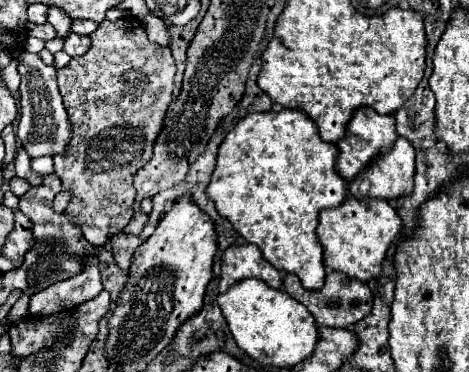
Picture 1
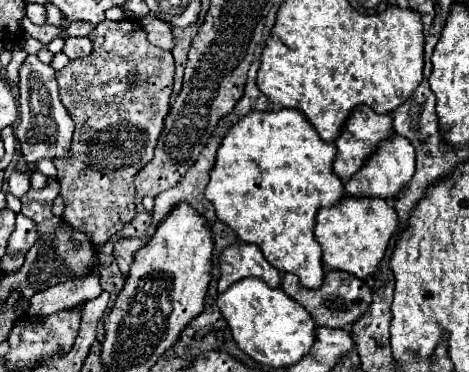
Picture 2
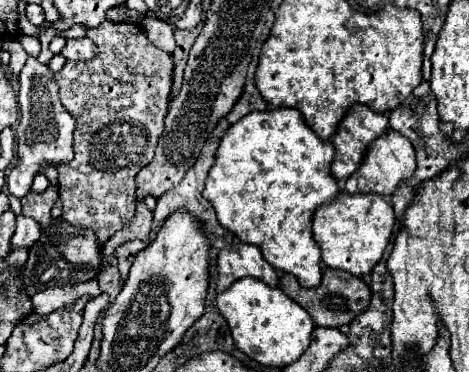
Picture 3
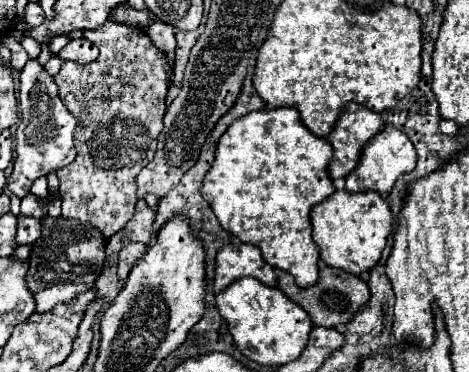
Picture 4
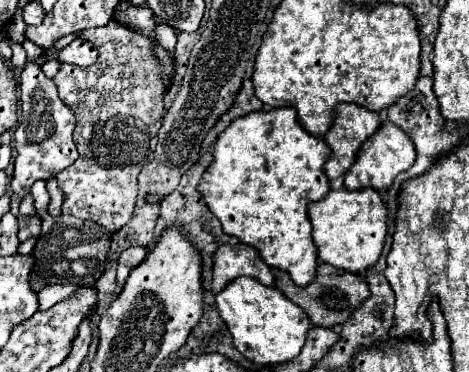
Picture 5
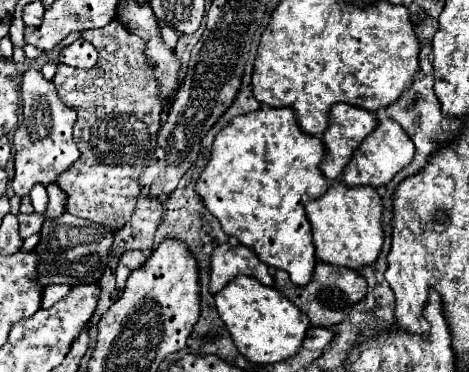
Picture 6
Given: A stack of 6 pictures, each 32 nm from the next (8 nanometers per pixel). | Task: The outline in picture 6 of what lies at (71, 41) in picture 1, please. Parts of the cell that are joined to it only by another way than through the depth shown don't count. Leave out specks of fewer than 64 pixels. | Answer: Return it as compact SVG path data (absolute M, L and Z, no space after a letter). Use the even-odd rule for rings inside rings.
M82 38L62 48L60 52L60 62L68 66L76 66L76 68L92 68L96 64L96 58L98 58L96 48L92 48L92 44L88 44Z

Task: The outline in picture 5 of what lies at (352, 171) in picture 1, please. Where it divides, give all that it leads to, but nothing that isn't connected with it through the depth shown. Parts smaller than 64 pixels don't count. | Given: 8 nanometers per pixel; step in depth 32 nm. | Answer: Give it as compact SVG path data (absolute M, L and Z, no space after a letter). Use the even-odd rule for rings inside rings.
M340 104L336 108L336 118L328 134L324 136L326 144L332 148L324 172L330 180L342 178L352 164L360 146L382 126L382 120L376 112L366 110L356 104Z

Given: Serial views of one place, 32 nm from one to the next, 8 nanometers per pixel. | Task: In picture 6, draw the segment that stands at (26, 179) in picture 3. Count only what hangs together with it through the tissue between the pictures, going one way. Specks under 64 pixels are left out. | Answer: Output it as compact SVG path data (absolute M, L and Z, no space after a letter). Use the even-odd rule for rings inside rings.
M28 68L22 76L22 102L24 102L24 120L14 132L14 166L16 176L12 180L12 190L18 196L26 196L36 182L48 184L54 182L58 174L68 170L80 156L76 142L72 140L72 126L76 122L76 112L64 106L56 94L54 82L46 80L36 68Z

